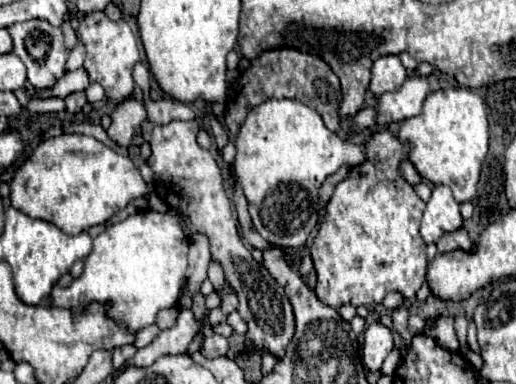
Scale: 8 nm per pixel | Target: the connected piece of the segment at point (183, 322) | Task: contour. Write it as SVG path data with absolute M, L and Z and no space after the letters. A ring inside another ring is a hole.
M181 310L173 328L163 330L149 346L137 350L137 354L127 360L127 366L151 366L159 356L183 354L189 342L199 332L199 322L193 318L191 310Z

